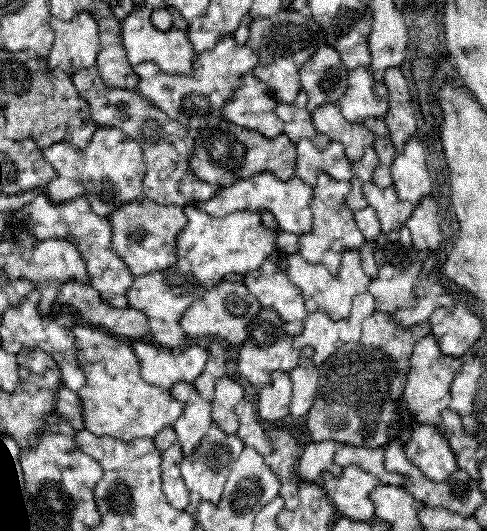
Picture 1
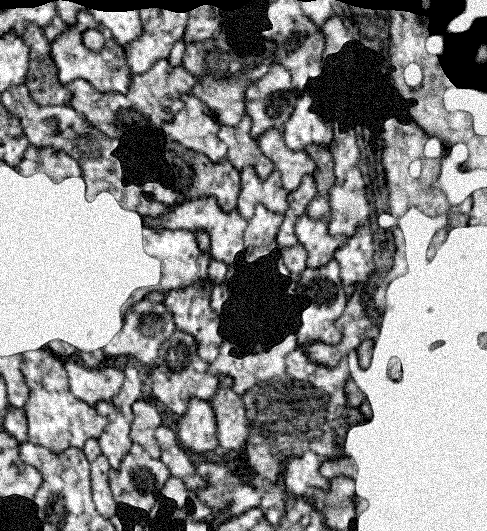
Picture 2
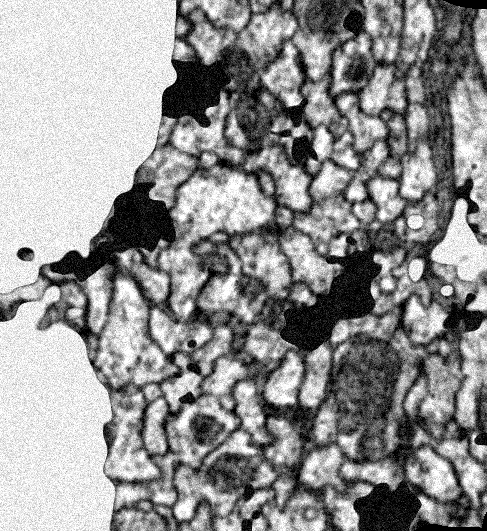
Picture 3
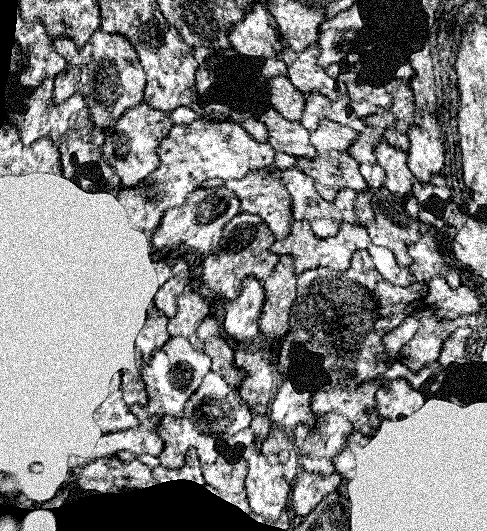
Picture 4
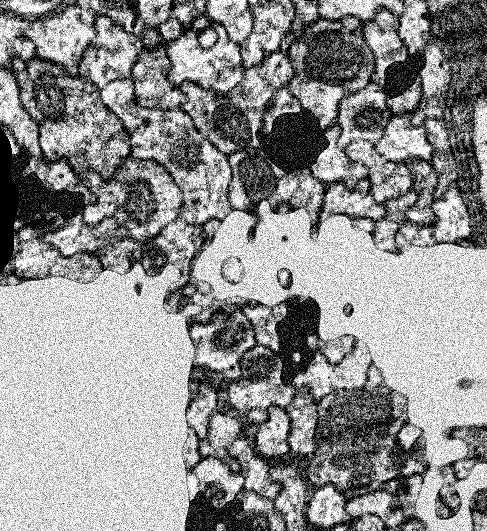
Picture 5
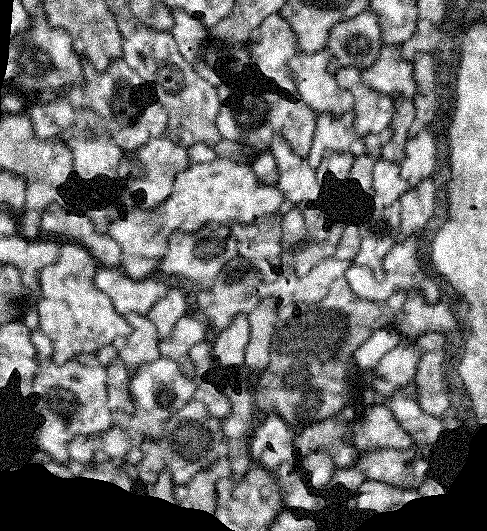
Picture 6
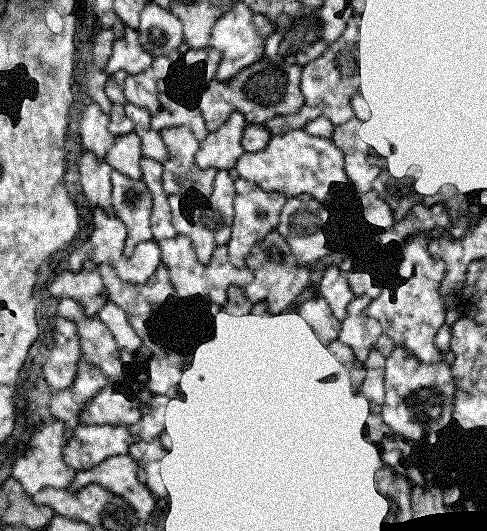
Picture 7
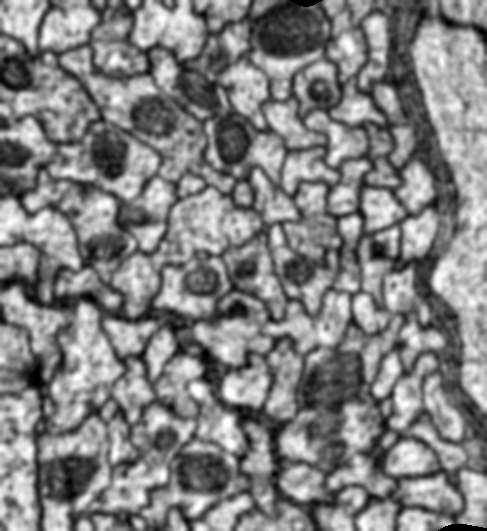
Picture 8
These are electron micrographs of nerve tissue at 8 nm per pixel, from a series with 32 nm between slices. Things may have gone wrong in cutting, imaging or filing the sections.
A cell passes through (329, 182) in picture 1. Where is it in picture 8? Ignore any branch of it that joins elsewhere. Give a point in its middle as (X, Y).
(307, 240)

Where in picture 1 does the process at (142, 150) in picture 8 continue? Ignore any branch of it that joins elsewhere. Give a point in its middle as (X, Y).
(107, 173)

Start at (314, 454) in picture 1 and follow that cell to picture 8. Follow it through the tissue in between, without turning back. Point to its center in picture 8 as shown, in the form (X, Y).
(302, 483)

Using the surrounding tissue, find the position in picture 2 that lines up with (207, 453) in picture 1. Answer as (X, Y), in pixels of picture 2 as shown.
(132, 470)

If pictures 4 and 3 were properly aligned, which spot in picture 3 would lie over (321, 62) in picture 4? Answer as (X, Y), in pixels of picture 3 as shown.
(333, 94)

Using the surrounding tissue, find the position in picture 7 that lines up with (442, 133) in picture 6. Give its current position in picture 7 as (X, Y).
(78, 102)

